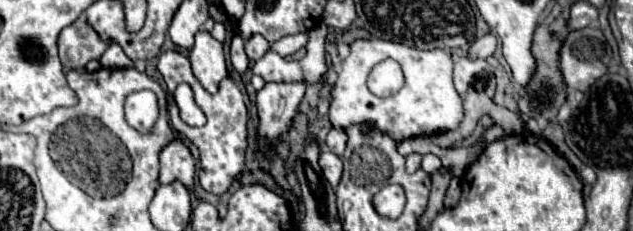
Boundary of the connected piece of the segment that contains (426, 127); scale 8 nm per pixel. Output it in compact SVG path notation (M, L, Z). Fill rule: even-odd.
M356 40L352 42L352 52L350 56L342 62L342 72L338 74L336 82L332 84L330 90L330 122L334 128L346 128L350 124L360 124L366 120L372 120L384 134L388 134L392 140L406 140L412 136L430 136L436 132L444 130L454 130L462 122L463 117L463 99L464 96L458 96L456 86L454 86L454 64L458 58L469 58L467 51L470 47L462 48L436 48L436 50L418 50L418 48L408 48L404 44L388 42L388 40ZM380 58L394 58L400 62L404 70L404 86L400 92L388 98L378 98L374 96L368 86L366 86L366 76L372 70L374 64L378 64Z

